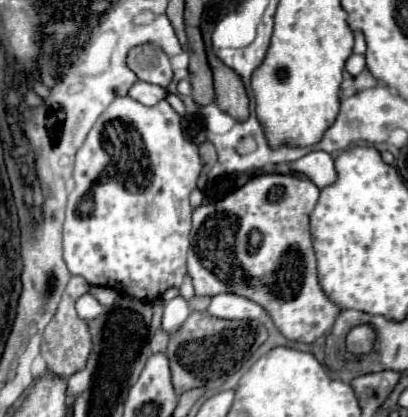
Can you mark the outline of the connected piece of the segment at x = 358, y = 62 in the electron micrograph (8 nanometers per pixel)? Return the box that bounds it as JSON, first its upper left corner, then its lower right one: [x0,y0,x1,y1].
[346,54,366,76]

